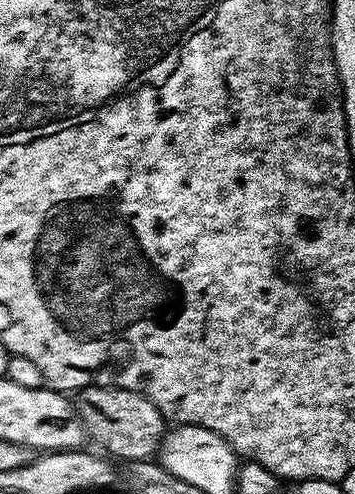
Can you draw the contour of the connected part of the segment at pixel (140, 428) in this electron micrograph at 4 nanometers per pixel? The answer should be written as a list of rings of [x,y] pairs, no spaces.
[[[95,386],[83,391],[81,396],[82,404],[79,403],[78,413],[82,427],[85,428],[87,437],[99,444],[97,447],[103,453],[124,462],[157,457],[162,437],[168,431],[168,421],[151,400],[132,390],[109,386]]]

